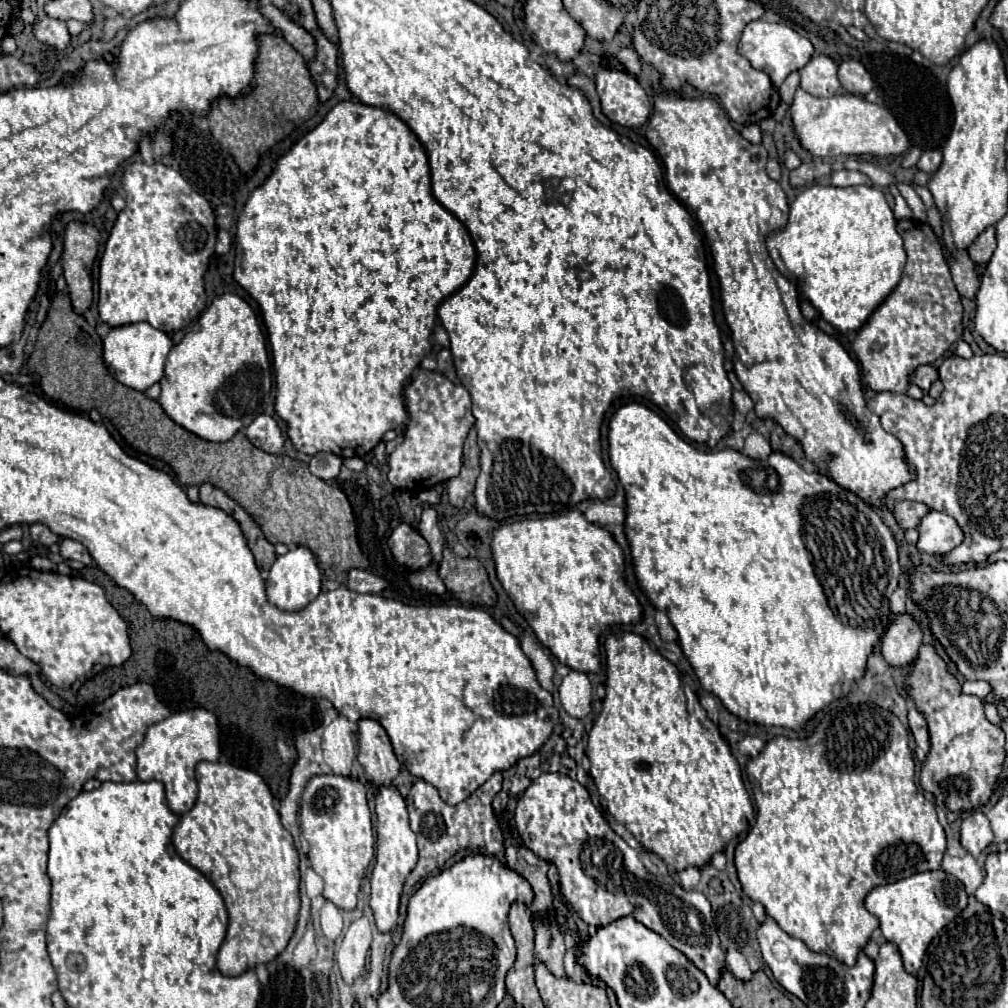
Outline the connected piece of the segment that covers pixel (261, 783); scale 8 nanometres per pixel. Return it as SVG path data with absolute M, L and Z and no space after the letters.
M202 761L196 765L196 781L196 805L180 817L172 833L172 843L178 855L204 873L222 895L230 921L226 933L228 939L224 939L218 951L218 969L224 975L240 975L248 967L272 961L286 949L294 933L300 911L298 851L294 849L292 835L280 823L280 815L274 809L274 799L266 781L258 773L230 763Z

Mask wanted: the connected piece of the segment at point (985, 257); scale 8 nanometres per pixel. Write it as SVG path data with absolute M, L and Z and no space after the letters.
M988 227L988 229L978 237L978 241L968 249L968 253L970 253L970 259L972 259L974 263L986 265L986 263L990 261L992 253L994 253L994 249L996 249L996 233L994 233L994 227Z

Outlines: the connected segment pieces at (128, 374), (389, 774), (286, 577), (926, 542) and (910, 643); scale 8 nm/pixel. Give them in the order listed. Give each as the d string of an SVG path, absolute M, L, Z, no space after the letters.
M132 323L124 327L114 327L104 339L104 365L108 373L118 379L122 385L136 389L136 391L146 391L154 383L158 383L164 377L164 365L166 357L172 349L172 339L160 331L154 329L150 323Z
M362 719L358 723L358 745L358 761L366 771L368 783L372 783L374 787L390 785L400 773L400 763L382 725L372 719Z
M292 547L286 555L280 555L274 565L270 567L270 575L266 579L266 595L272 605L284 611L296 611L306 607L310 601L316 599L322 585L322 573L318 569L316 557L308 547Z
M928 511L922 517L918 533L920 533L920 539L916 543L918 551L930 555L946 555L964 539L958 523L950 515L938 511Z
M900 613L890 623L882 637L882 655L886 663L894 667L904 667L912 663L912 659L918 653L918 647L922 643L922 627L920 623L908 615Z

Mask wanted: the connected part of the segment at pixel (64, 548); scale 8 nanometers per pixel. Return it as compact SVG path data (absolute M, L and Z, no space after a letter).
M74 539L60 541L60 555L62 555L62 559L74 559L74 561L80 561L84 565L90 565L90 561L92 561L88 549Z

